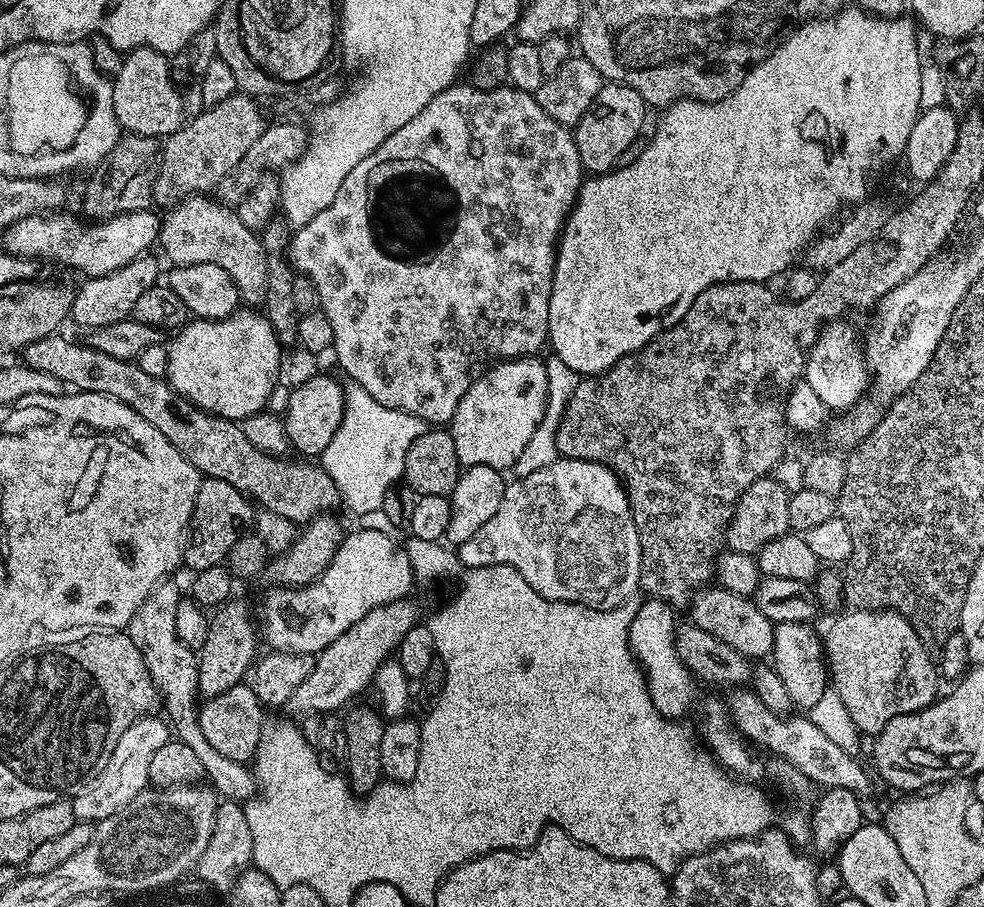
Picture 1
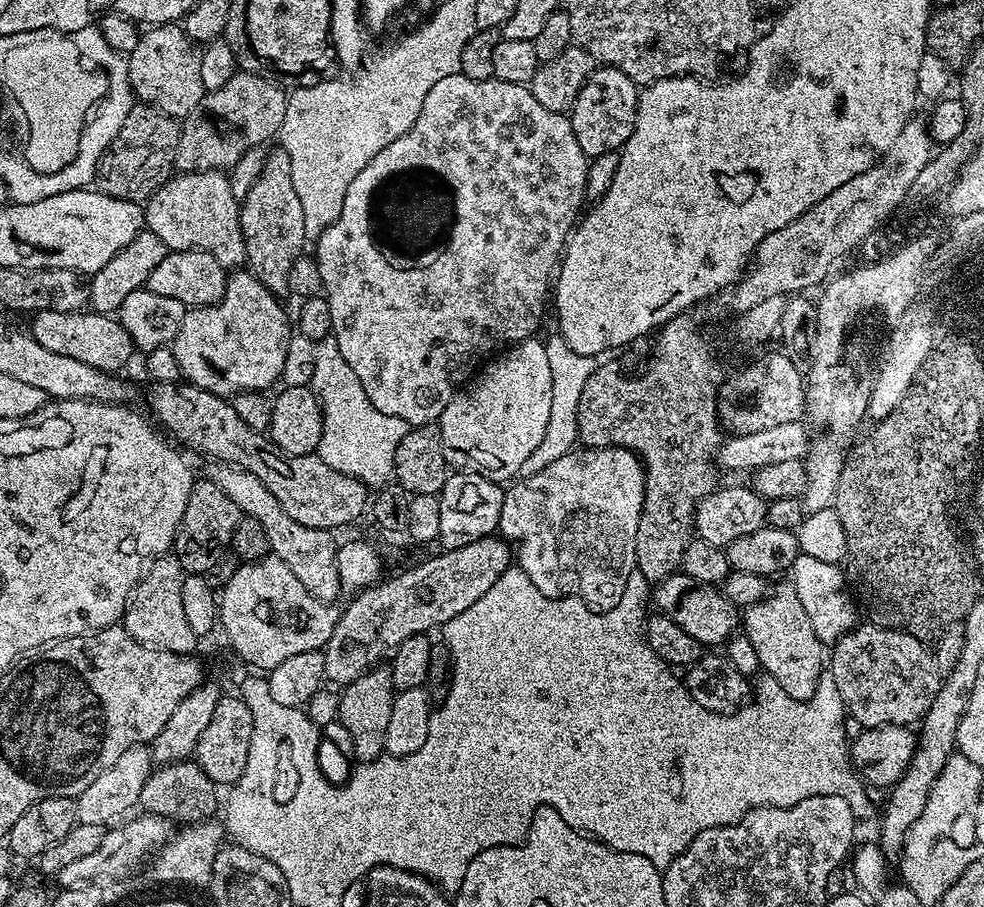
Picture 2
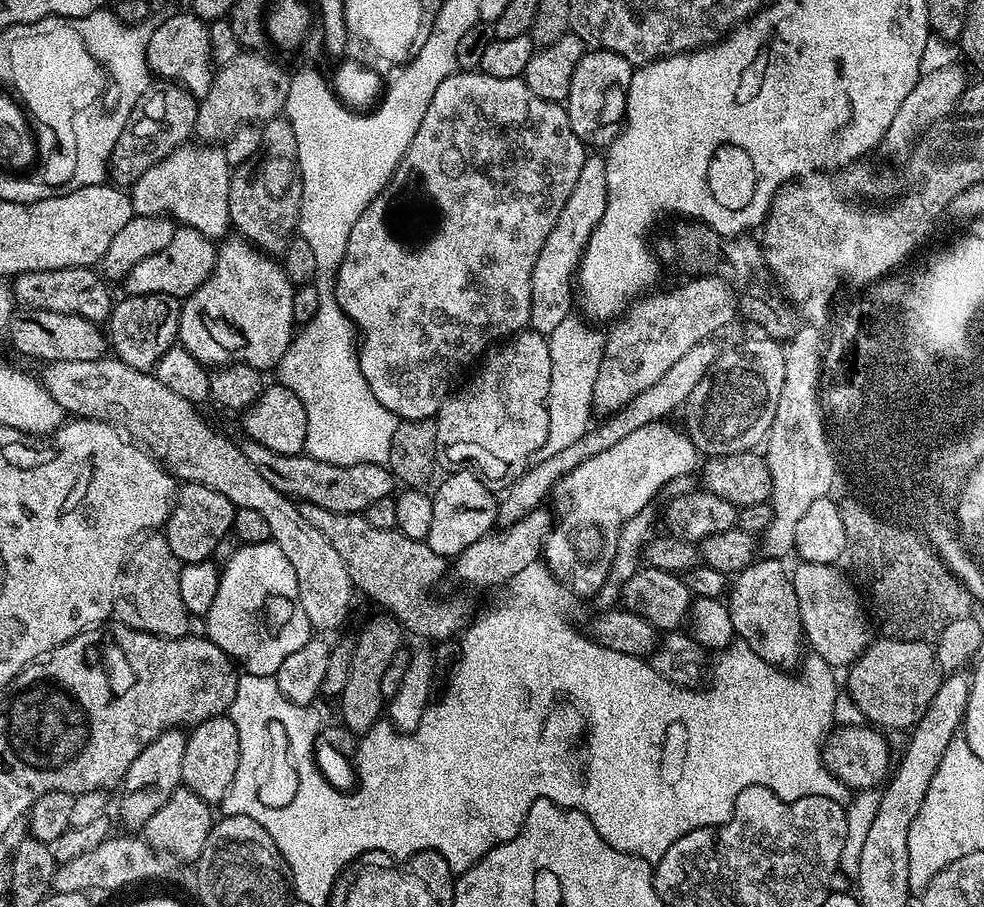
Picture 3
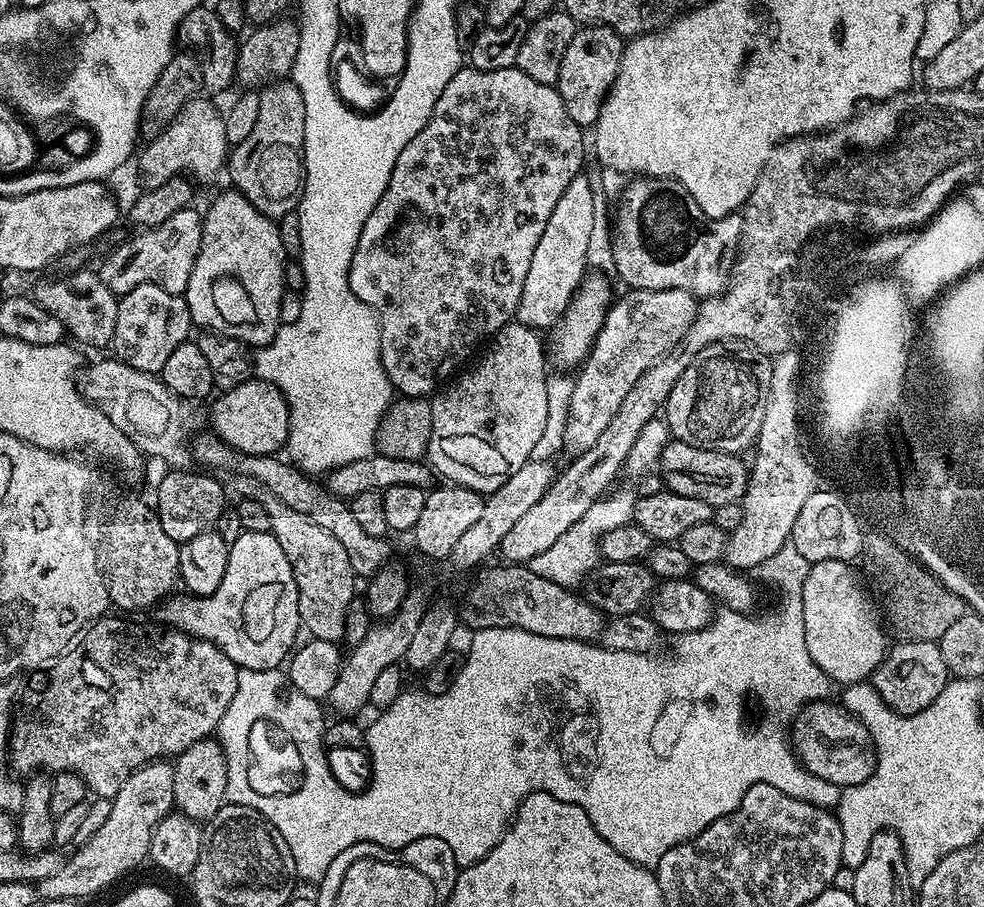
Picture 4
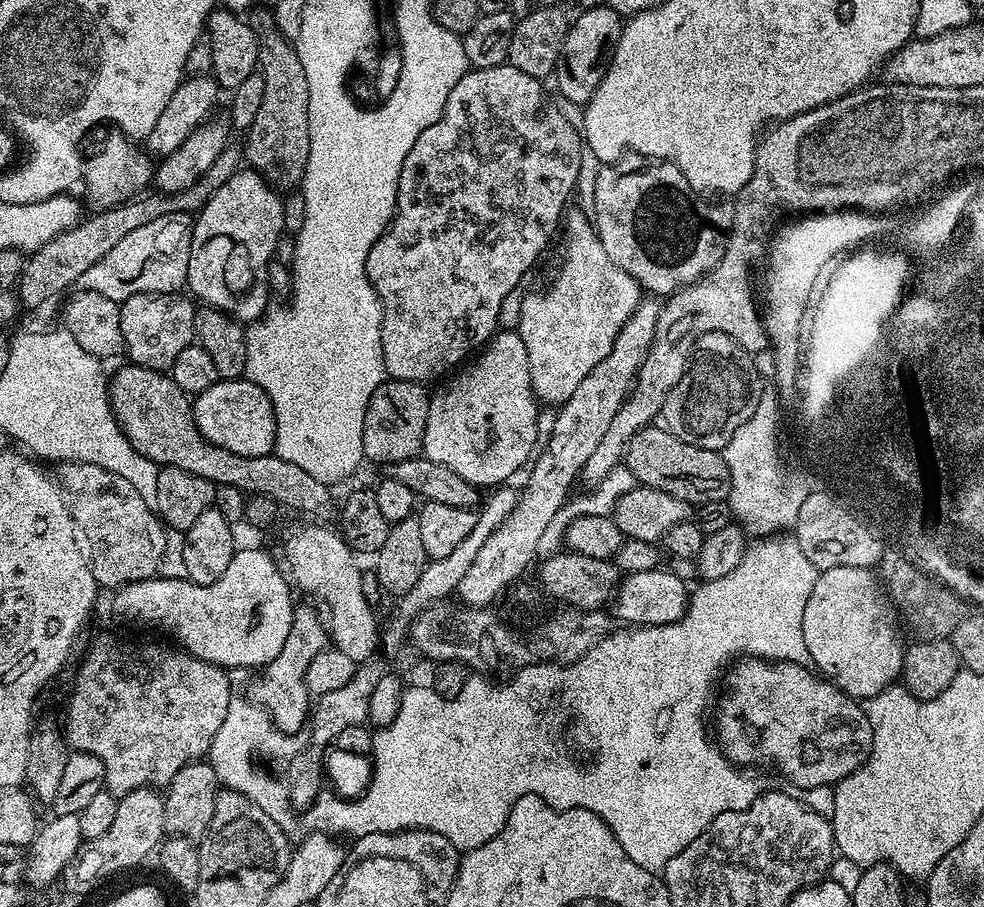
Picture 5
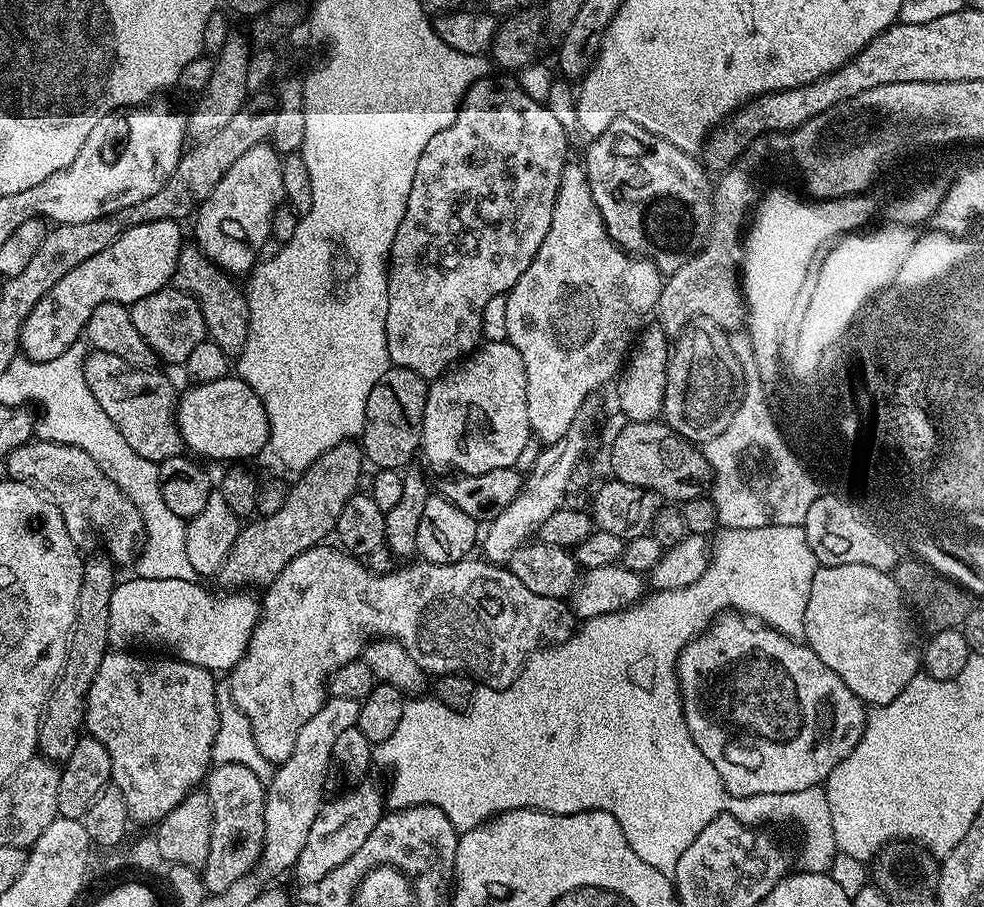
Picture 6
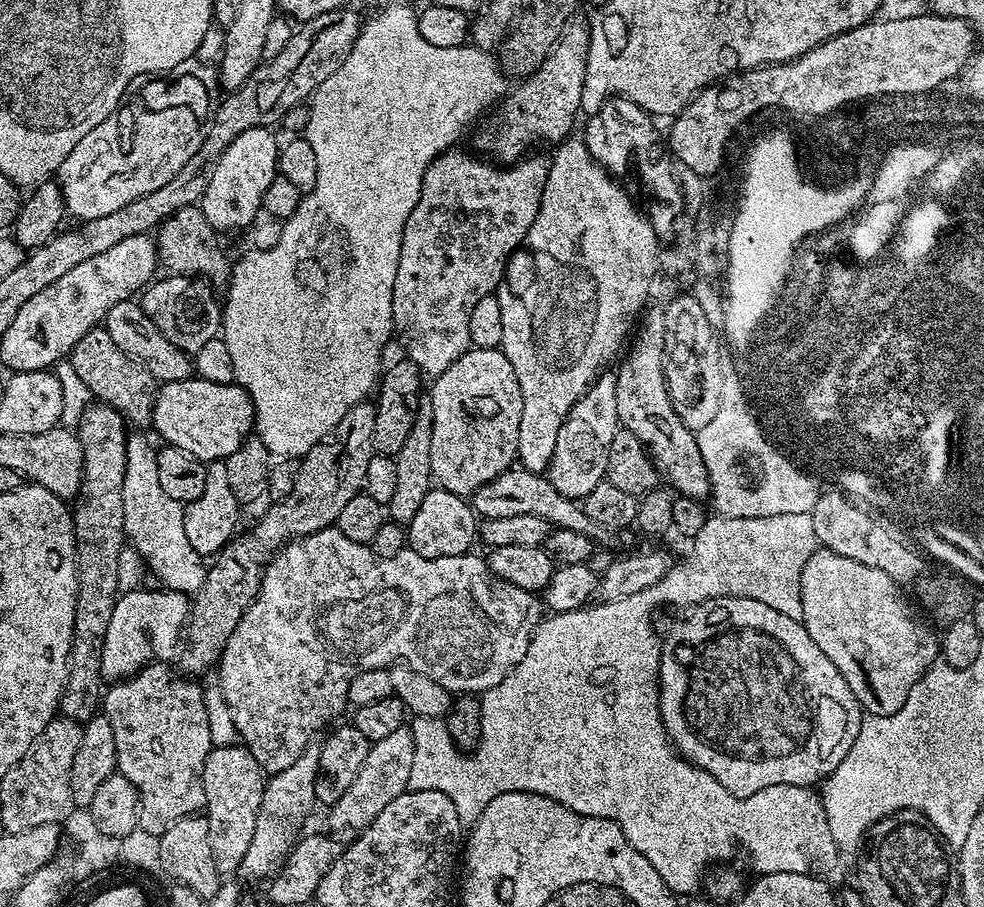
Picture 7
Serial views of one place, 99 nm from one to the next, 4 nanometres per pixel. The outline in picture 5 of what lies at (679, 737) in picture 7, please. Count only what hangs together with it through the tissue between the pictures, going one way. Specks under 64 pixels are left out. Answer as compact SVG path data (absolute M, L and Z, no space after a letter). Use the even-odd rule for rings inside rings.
M737 659L723 673L722 687L714 704L714 740L721 753L727 759L728 756L732 759L729 761L733 765L773 764L790 783L797 784L797 789L800 790L835 786L867 762L872 749L872 727L863 707L855 699L845 696L842 689L823 675L811 671L808 673L800 667L804 666L796 662Z

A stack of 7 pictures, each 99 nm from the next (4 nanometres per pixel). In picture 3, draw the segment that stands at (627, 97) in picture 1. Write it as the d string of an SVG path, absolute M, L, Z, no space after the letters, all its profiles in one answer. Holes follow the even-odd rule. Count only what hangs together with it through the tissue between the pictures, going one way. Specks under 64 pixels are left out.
M603 50L585 51L578 66L574 66L574 78L570 78L570 94L566 107L570 126L584 145L607 146L622 131L628 87L633 71L634 65L629 60Z

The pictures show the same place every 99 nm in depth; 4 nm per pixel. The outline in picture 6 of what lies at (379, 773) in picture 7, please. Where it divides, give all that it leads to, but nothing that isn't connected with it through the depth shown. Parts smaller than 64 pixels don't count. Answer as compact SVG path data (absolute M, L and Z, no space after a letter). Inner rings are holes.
M370 780L357 783L353 788L334 799L325 801L320 808L318 817L310 826L309 837L302 852L292 867L292 874L302 884L315 886L324 876L337 868L357 853L368 835L381 820L386 806L383 789L373 786Z

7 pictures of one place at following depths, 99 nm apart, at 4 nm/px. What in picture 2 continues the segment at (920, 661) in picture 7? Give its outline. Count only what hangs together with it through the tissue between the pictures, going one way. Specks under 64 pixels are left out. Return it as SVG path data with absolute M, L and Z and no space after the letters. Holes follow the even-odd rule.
M803 554L797 556L790 569L791 587L801 600L802 606L806 608L806 618L810 618L811 625L824 646L835 645L840 637L852 631L858 623L858 604L850 591L845 569L844 572L842 569L840 564L821 562L818 558L810 558Z

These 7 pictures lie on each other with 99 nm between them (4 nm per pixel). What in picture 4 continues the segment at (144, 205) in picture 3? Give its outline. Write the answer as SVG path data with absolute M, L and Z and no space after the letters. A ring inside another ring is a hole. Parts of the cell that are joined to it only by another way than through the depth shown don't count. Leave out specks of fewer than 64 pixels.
M203 98L188 100L167 128L153 135L156 137L149 142L148 149L139 153L140 180L144 183L143 187L148 190L157 188L183 176L196 181L212 180L219 172L221 175L230 155L224 118L225 113L219 112L210 101Z

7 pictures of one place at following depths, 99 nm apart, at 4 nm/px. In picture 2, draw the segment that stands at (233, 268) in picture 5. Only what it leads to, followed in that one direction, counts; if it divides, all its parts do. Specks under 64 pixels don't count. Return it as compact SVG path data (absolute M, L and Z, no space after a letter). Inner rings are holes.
M236 270L227 277L222 298L216 304L185 311L182 330L178 330L170 347L178 358L181 377L187 383L202 390L231 398L237 392L258 392L279 378L288 364L288 339L294 336L290 316L284 313L281 297L276 296L260 281L260 277L248 270Z

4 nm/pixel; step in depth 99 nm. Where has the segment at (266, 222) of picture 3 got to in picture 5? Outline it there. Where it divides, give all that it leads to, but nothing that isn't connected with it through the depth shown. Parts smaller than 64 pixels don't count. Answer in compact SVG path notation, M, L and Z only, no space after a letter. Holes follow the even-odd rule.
M253 6L246 13L248 25L256 32L256 38L260 42L260 59L258 71L260 77L266 82L266 91L262 94L262 110L258 110L258 118L246 129L248 145L243 145L242 156L248 160L253 169L259 172L265 180L273 185L296 184L304 179L306 162L310 158L310 118L308 117L308 103L310 102L310 90L306 86L306 70L302 70L302 58L298 58L295 47L280 33L276 24L276 17L259 6Z

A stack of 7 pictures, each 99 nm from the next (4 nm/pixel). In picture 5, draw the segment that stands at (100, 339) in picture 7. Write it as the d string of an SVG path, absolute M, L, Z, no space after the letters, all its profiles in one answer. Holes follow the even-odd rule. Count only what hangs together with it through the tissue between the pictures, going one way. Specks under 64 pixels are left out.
M131 362L125 363L125 368L120 368L116 373L111 373L107 381L108 400L112 403L112 412L116 415L116 421L120 429L126 434L126 438L146 458L150 458L157 466L167 466L186 470L190 474L198 474L198 478L206 478L211 484L217 486L234 486L239 492L248 496L265 496L276 501L277 505L293 508L296 512L305 512L305 517L315 518L320 522L328 522L333 519L338 504L332 501L333 489L329 485L318 482L318 478L306 474L294 462L286 462L275 454L259 456L258 458L246 458L238 454L230 454L230 450L222 450L222 446L214 446L201 434L192 417L192 400L187 392L178 386L178 382L172 380L168 372L155 372L149 368L143 368Z

